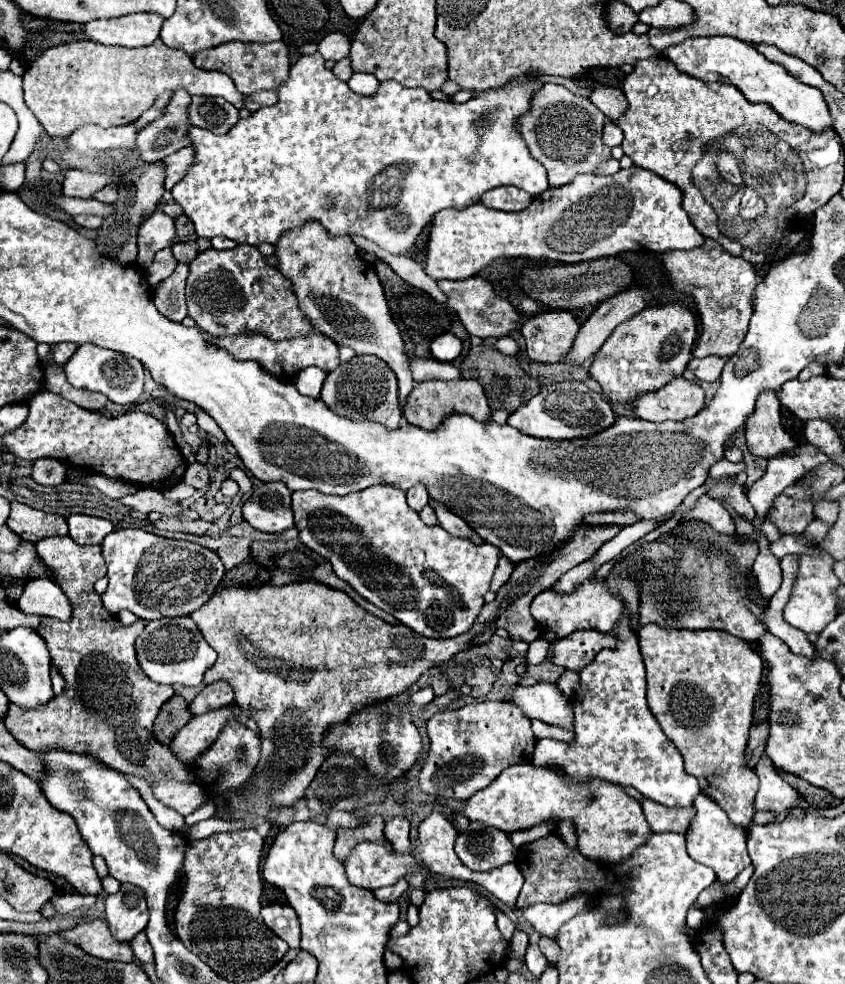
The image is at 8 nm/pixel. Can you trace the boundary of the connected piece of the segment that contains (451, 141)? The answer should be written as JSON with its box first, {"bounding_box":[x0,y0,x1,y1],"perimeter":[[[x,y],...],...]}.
{"bounding_box":[172,53,550,257],"perimeter":[[[320,53],[304,55],[290,67],[290,77],[286,79],[286,83],[282,83],[278,87],[278,101],[280,103],[276,103],[272,107],[262,107],[260,111],[252,113],[250,119],[240,119],[228,135],[214,135],[210,131],[198,129],[198,127],[188,129],[192,147],[196,151],[196,159],[194,159],[192,167],[188,169],[188,173],[184,175],[184,179],[174,185],[172,195],[182,205],[184,213],[190,217],[190,221],[194,223],[198,237],[212,239],[216,235],[222,235],[222,237],[234,239],[238,243],[248,243],[248,245],[258,245],[258,243],[272,243],[274,245],[276,239],[280,239],[280,235],[284,231],[298,227],[298,225],[304,225],[308,219],[312,219],[312,215],[316,215],[316,221],[320,221],[328,229],[330,235],[360,233],[362,237],[374,241],[380,249],[388,251],[390,255],[406,257],[414,249],[416,237],[432,221],[432,217],[442,209],[464,209],[468,205],[478,203],[486,191],[490,191],[494,187],[502,187],[502,185],[514,185],[514,187],[530,193],[532,197],[540,195],[542,191],[546,191],[550,187],[544,167],[532,159],[522,135],[516,131],[516,119],[520,115],[528,113],[530,99],[532,99],[534,91],[538,91],[540,87],[542,87],[542,83],[536,83],[534,75],[516,77],[500,89],[488,89],[480,97],[472,97],[470,101],[458,105],[458,103],[450,103],[450,101],[434,101],[434,99],[430,99],[430,95],[424,89],[404,89],[404,87],[400,87],[400,83],[388,81],[388,83],[380,83],[380,89],[376,95],[364,97],[364,95],[350,91],[348,83],[336,79],[336,75],[324,67],[324,59],[320,59]]]}

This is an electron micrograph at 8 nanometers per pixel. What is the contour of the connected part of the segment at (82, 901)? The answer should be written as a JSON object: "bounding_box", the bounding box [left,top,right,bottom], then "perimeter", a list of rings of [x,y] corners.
{"bounding_box":[52,891,96,915],"perimeter":[[[58,891],[54,897],[52,897],[52,903],[56,903],[56,915],[68,915],[72,911],[78,911],[78,909],[88,909],[96,903],[96,897],[82,897],[82,895],[72,895],[72,893],[66,893],[66,891]]]}

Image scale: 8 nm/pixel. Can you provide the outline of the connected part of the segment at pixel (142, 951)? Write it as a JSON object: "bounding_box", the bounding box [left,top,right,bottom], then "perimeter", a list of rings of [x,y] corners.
{"bounding_box":[130,933,154,963],"perimeter":[[[144,933],[136,935],[136,939],[132,939],[130,947],[132,947],[132,951],[134,951],[134,957],[136,957],[140,963],[152,963],[152,961],[154,961],[152,945],[148,943],[148,939],[146,939]]]}

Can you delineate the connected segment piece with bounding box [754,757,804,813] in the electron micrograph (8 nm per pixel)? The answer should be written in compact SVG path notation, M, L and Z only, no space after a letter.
M762 757L756 765L756 773L760 775L760 789L756 795L756 811L774 811L784 813L796 807L804 797L792 789L774 769L770 757Z

